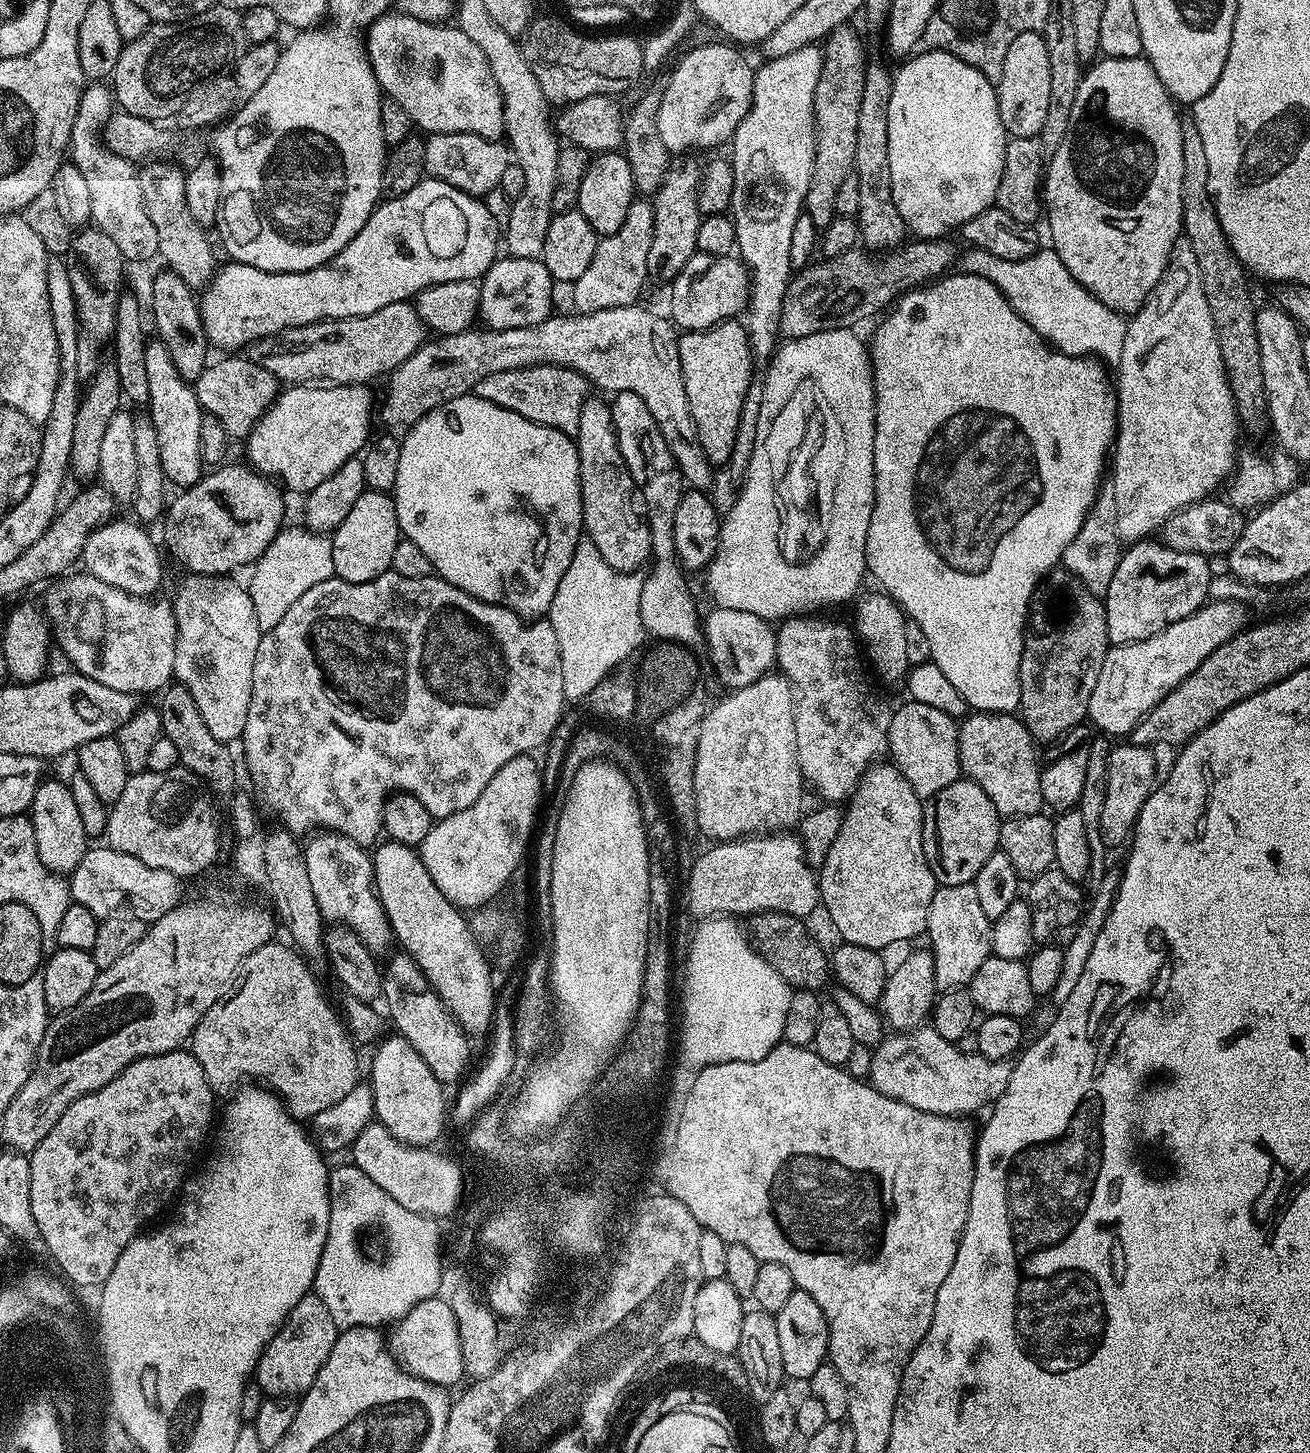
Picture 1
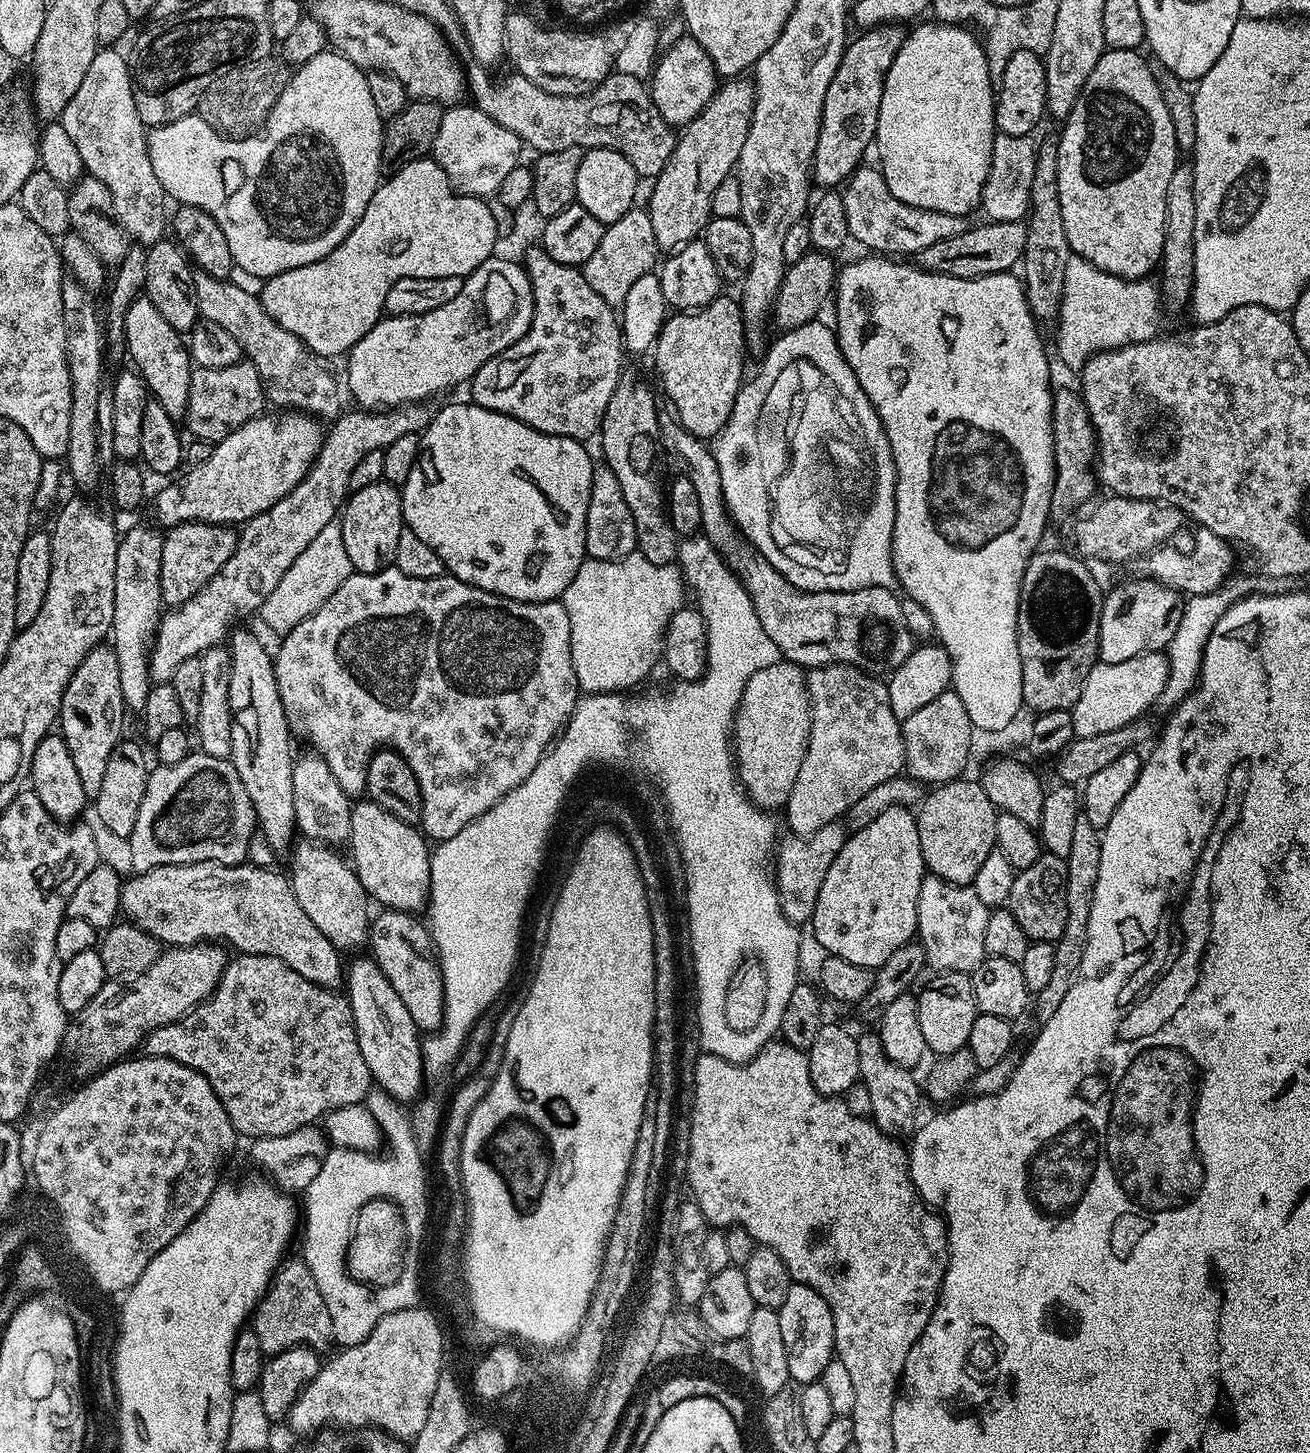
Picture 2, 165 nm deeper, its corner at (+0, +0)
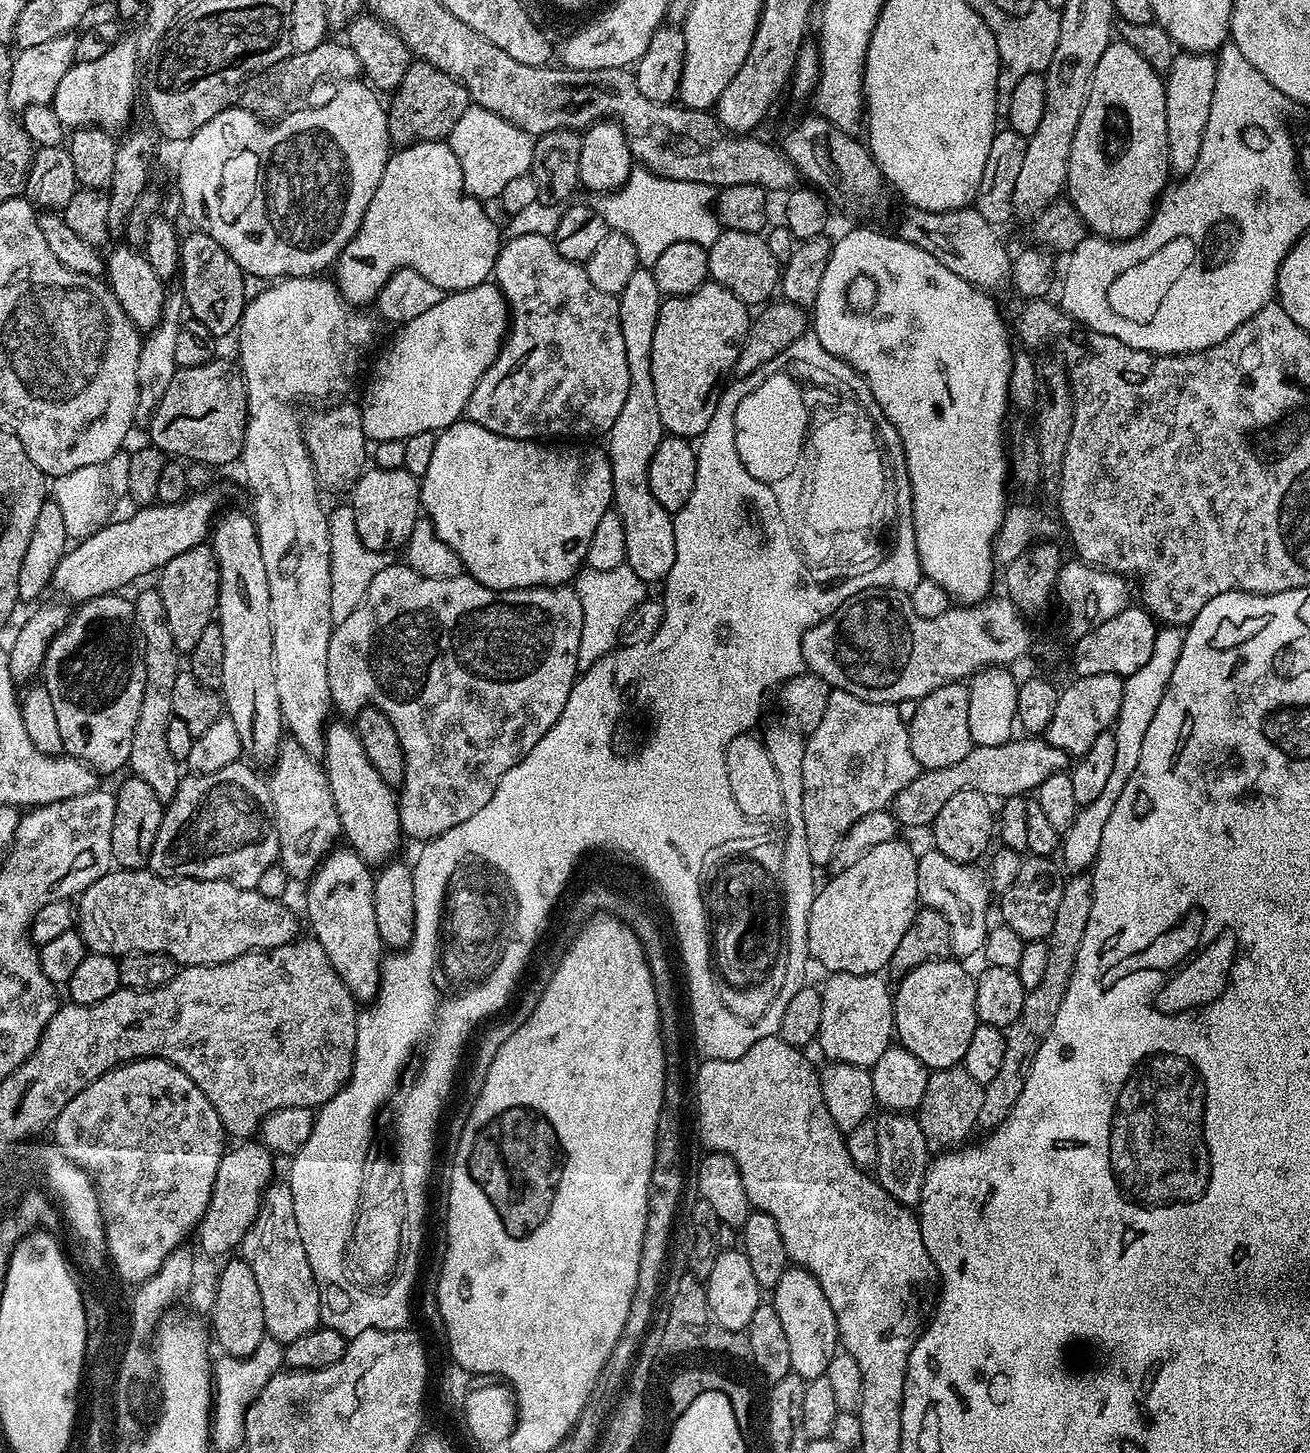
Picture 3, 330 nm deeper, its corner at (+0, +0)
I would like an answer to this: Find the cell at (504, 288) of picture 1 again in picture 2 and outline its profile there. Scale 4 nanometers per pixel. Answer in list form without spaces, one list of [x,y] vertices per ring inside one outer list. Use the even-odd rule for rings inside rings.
[[[489,258],[469,276],[463,277],[462,290],[446,306],[426,310],[426,314],[409,316],[385,315],[357,344],[346,353],[348,388],[364,410],[380,410],[385,406],[403,406],[431,401],[431,396],[471,381],[476,371],[490,358],[502,354],[528,333],[534,314],[532,283],[523,263]]]

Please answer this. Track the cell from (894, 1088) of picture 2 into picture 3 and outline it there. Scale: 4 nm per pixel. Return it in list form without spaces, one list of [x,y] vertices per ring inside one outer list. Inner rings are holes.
[[[883,1113],[878,1124],[878,1162],[874,1174],[880,1185],[898,1203],[908,1207],[919,1205],[925,1172],[931,1164],[930,1149],[919,1119],[911,1113]]]

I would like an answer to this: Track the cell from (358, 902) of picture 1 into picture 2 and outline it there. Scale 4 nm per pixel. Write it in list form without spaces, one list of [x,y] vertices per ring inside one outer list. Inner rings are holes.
[[[308,750],[305,756],[297,755],[292,762],[294,778],[294,818],[301,837],[314,840],[329,846],[340,846],[340,843],[352,838],[352,805],[353,801],[338,786],[338,778],[330,774],[330,766],[315,752]]]

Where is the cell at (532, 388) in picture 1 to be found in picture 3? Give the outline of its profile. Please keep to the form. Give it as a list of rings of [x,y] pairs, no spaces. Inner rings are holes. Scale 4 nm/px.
[[[522,234],[508,236],[501,243],[500,253],[496,259],[494,283],[500,288],[500,293],[506,298],[510,313],[510,327],[504,345],[500,347],[498,358],[482,374],[478,386],[474,386],[474,394],[470,394],[466,409],[467,419],[482,426],[499,436],[514,438],[515,440],[539,441],[540,436],[600,436],[611,432],[618,413],[626,403],[626,390],[630,390],[630,366],[626,366],[626,345],[622,342],[622,326],[620,325],[620,301],[617,297],[606,294],[594,286],[588,277],[588,269],[583,263],[567,260],[558,254],[556,241],[551,236],[542,234]]]

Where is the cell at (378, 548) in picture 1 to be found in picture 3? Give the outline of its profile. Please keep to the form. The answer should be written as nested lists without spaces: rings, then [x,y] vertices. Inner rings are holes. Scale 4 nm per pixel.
[[[372,466],[356,479],[356,484],[350,489],[350,503],[362,546],[392,554],[395,548],[403,549],[407,545],[414,522],[421,519],[420,480],[404,467],[382,470]]]

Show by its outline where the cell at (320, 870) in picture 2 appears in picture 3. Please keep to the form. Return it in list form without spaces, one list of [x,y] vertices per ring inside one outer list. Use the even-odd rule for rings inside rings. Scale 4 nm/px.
[[[290,738],[281,743],[275,760],[271,761],[270,768],[272,768],[272,777],[269,775],[266,783],[272,799],[274,826],[278,830],[278,850],[280,851],[278,863],[286,869],[293,881],[304,882],[328,857],[329,852],[333,851],[334,845],[337,843],[335,840],[341,839],[340,819],[338,810],[334,806],[334,794],[330,794],[328,776],[323,767],[312,756],[306,754],[306,750],[302,750],[302,746],[298,746],[298,742],[294,742]]]

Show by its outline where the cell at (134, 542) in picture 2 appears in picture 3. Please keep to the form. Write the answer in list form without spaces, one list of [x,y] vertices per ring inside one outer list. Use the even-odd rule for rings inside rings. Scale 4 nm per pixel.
[[[154,588],[142,591],[138,598],[135,597],[134,606],[137,628],[144,647],[146,686],[143,687],[142,705],[130,746],[127,767],[132,768],[130,772],[133,777],[146,782],[154,790],[154,794],[160,801],[167,802],[174,798],[176,787],[182,779],[181,765],[174,758],[174,754],[170,754],[170,746],[167,745],[166,739],[166,729],[173,719],[174,681],[180,671],[180,665],[178,665],[180,653],[170,632],[159,591]]]

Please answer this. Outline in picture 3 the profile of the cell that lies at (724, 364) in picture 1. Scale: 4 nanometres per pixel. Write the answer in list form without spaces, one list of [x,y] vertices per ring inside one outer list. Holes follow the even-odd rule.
[[[705,282],[690,294],[670,296],[661,303],[654,330],[652,373],[658,418],[665,433],[698,438],[706,430],[724,385],[733,375],[749,323],[749,305],[715,282]]]

